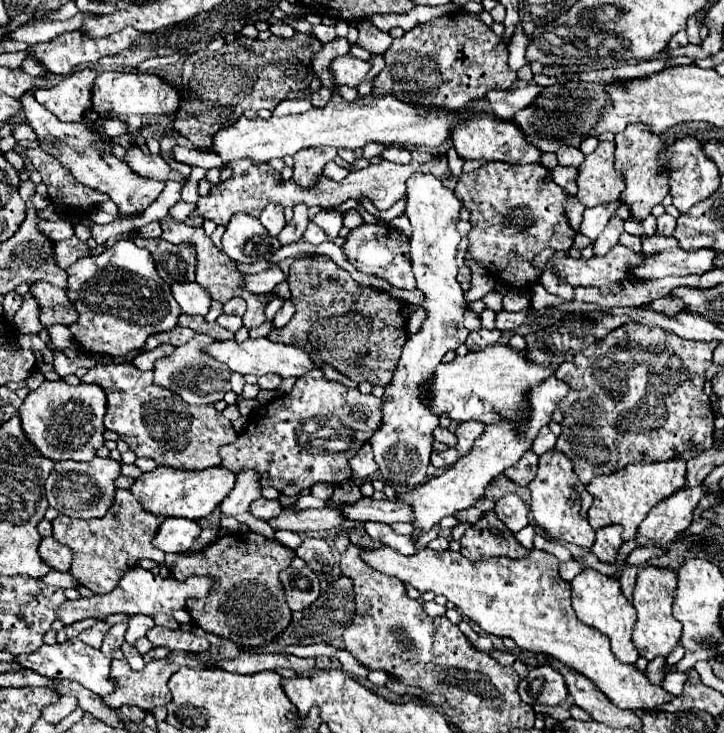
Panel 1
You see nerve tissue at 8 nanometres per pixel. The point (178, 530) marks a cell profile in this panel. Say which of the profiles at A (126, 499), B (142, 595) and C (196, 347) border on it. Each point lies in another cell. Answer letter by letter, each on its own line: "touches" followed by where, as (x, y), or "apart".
A: touches (154, 538)
B: apart
C: apart

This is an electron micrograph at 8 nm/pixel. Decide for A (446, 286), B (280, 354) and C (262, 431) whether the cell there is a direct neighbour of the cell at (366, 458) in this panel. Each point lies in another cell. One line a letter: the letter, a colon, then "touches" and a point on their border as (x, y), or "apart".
A: touches (374, 457)
B: apart
C: touches (353, 456)

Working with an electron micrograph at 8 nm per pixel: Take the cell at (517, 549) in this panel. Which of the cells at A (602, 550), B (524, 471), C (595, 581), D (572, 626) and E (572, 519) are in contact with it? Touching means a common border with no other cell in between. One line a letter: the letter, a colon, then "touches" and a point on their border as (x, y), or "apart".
A: apart
B: apart
C: apart
D: touches (493, 555)
E: apart

